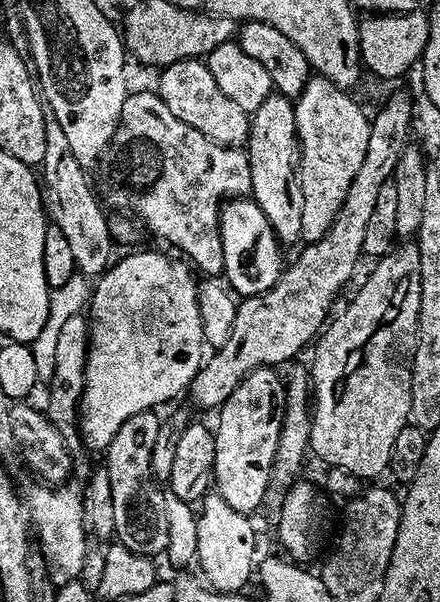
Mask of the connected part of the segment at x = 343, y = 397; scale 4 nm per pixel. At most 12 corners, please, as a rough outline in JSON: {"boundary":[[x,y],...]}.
{"boundary":[[401,244],[332,319],[309,441],[388,471],[410,425],[421,253]]}

